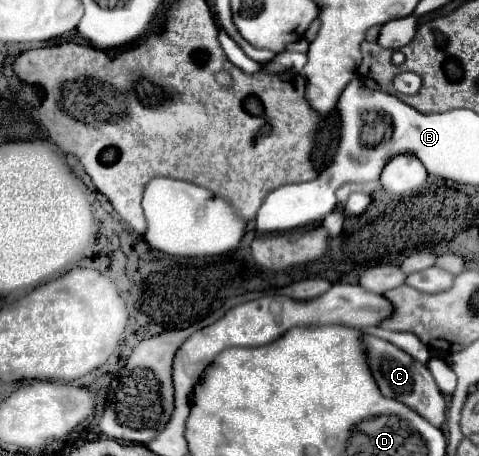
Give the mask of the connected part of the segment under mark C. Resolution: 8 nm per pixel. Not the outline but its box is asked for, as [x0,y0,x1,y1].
[365,336,447,428]

